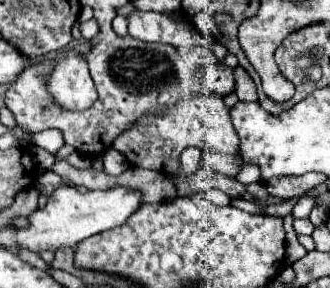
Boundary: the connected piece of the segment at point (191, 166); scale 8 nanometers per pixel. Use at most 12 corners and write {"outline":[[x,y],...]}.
{"outline":[[187,148],[181,154],[181,170],[171,180],[183,180],[201,168],[203,152]]}

